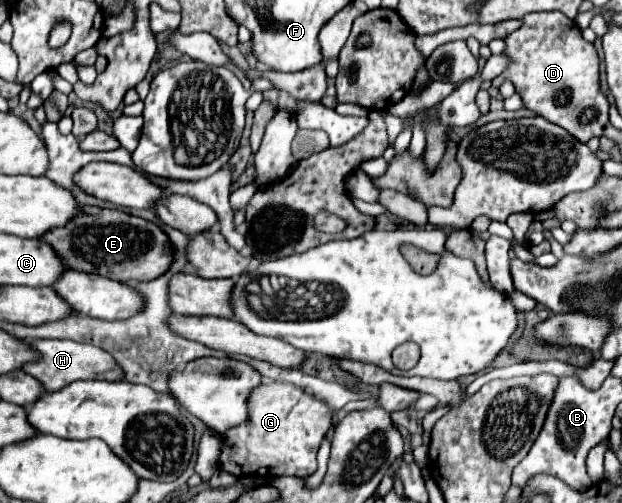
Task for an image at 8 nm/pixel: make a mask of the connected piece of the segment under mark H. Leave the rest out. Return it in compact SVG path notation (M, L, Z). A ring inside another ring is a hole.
M36 340L32 346L42 354L42 358L34 364L26 364L22 370L40 380L46 392L58 392L76 380L124 380L124 370L118 366L118 362L106 350L94 348L94 344L74 340Z

